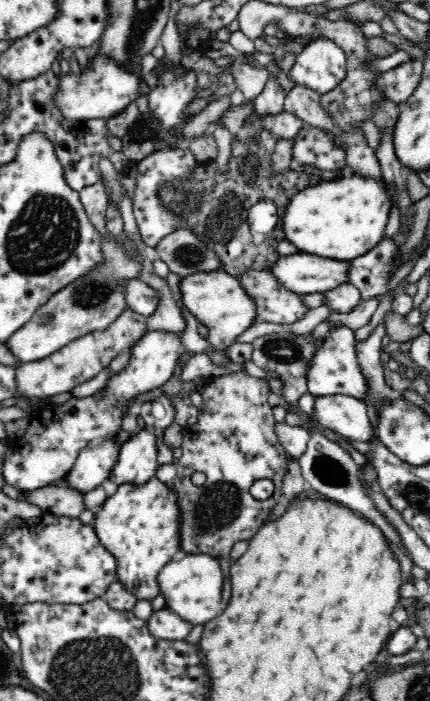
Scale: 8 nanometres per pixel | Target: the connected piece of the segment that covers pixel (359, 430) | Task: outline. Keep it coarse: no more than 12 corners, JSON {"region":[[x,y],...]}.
{"region":[[316,396],[314,419],[349,440],[370,442],[366,403]]}

